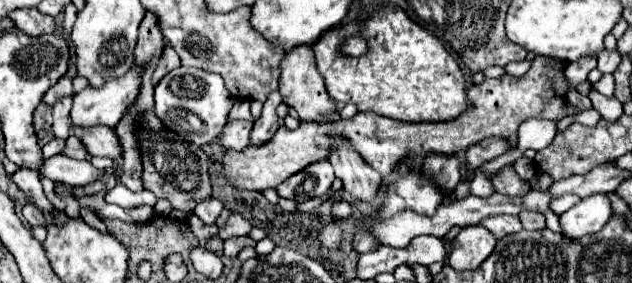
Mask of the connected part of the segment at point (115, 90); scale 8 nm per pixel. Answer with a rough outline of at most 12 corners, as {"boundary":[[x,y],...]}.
{"boundary":[[142,69],[74,95],[72,127],[116,127]]}

